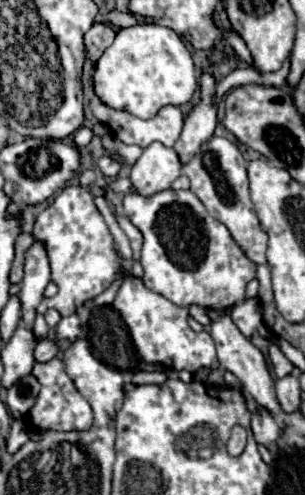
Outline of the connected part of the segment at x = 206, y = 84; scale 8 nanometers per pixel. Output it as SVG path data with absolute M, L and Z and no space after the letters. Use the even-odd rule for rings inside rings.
M204 73L200 81L202 99L192 109L192 113L184 121L184 129L180 139L174 143L174 151L178 153L178 159L182 165L186 165L206 143L216 127L216 105L214 105L214 77Z

